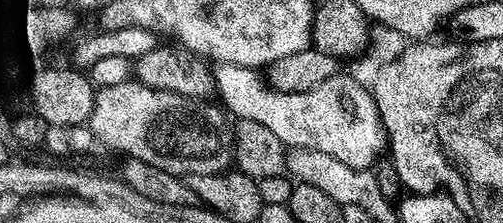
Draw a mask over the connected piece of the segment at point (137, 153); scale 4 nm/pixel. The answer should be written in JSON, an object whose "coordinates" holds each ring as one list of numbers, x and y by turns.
{"coordinates":[[130,80,102,87,100,108,92,115,89,125,102,145,104,142,127,158,145,160,153,168,184,176,232,169,237,130,230,121,226,109,214,101,154,90,144,82]]}

